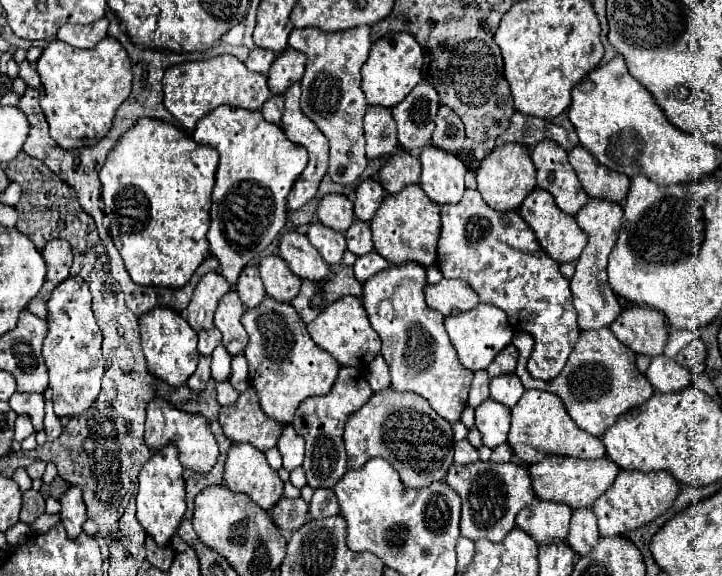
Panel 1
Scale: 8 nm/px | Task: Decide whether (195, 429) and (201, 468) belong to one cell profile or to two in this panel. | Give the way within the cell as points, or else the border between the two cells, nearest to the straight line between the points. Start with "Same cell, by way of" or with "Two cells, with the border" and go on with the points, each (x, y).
Same cell, by way of (203, 449)

